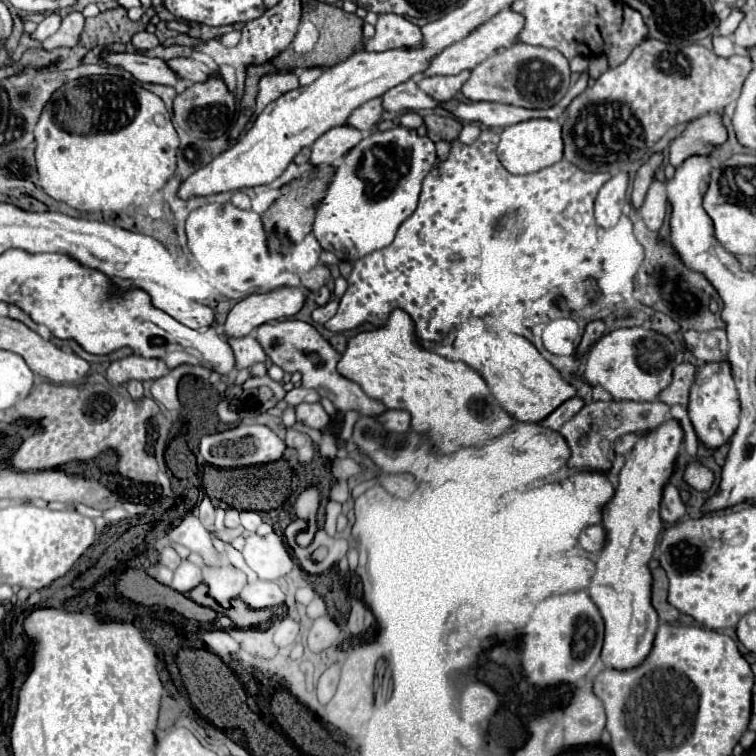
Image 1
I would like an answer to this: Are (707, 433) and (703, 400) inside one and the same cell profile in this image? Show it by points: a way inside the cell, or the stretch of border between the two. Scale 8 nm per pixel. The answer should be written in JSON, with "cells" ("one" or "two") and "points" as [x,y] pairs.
{"cells":"one","points":[[703,417]]}

